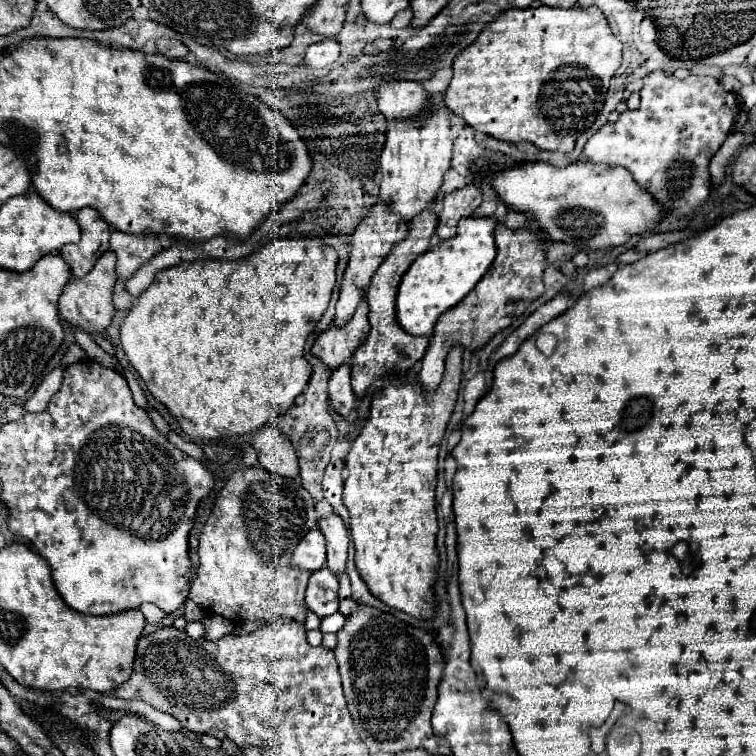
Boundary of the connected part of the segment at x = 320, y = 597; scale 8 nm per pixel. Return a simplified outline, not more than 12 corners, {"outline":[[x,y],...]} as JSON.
{"outline":[[328,568],[310,576],[306,606],[320,618],[338,610],[338,578]]}

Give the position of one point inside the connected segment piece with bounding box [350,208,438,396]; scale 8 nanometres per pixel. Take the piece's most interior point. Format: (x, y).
(387, 348)

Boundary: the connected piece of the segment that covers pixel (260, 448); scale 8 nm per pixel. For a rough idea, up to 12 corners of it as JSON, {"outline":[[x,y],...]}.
{"outline":[[274,424],[252,442],[258,464],[298,478],[294,446]]}

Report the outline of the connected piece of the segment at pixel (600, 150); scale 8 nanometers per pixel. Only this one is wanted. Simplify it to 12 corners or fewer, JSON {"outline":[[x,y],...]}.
{"outline":[[712,76],[644,78],[584,146],[666,214],[710,194],[740,104]]}

